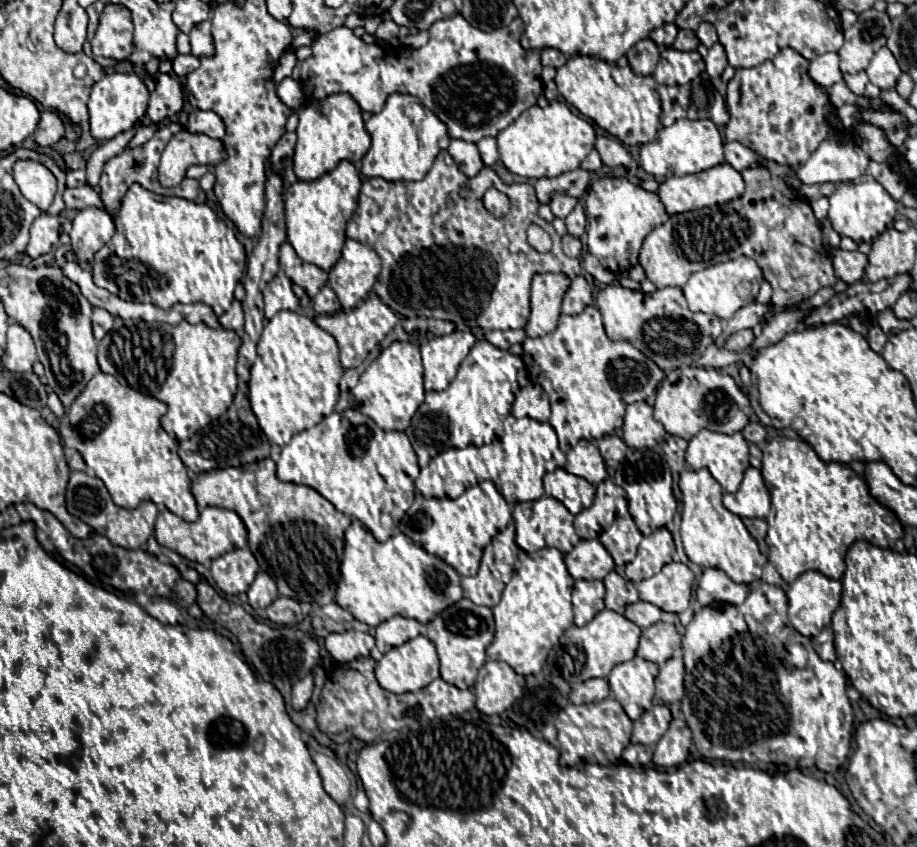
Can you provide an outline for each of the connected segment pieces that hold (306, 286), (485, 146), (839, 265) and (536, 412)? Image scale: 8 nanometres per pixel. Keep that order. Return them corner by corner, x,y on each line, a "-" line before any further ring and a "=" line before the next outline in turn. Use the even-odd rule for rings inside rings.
287,242
281,244
279,264
281,264
281,270
293,280
293,284
301,286
311,298
319,292
321,286
325,286
328,280
327,272
317,268
315,264
299,260
299,256
295,256
295,250
=
483,138
477,142
477,148
481,152
481,158
483,158
483,164
485,166
493,166
499,158
497,154
497,144
495,144
495,138
=
833,250
833,268
835,276
843,280
845,284
855,284
863,278
867,266
867,256
861,252
849,252
849,250
=
527,384
517,392
511,414
515,418
527,416
527,418
533,418
539,422
549,422
549,416
551,416
549,398
539,384

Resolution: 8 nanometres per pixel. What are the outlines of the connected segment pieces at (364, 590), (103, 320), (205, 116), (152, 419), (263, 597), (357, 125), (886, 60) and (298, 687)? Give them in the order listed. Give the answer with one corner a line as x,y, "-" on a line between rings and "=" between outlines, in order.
353,520
345,530
345,548
339,572
341,576
335,590
335,602
345,608
355,620
369,626
377,626
395,614
415,618
417,622
425,624
443,612
443,608
463,598
459,584
461,576
449,564
445,564
441,558
435,558
435,564
431,564
431,560
427,562
427,570
413,570
397,554
391,540
383,544
377,542
359,520
=
93,308
91,322
93,334
97,342
113,329
113,316
107,310
103,310
103,308
=
193,110
189,114
187,130
197,132
197,134
205,134
205,136
217,138
217,140
221,140
225,136
223,120
215,112
205,112
205,110
=
97,372
59,420
59,436
63,444
71,450
77,450
83,456
89,470
99,480
103,480
117,506
135,508
141,500
151,501
159,507
169,508
179,518
193,522
197,520
197,504
189,490
191,480
187,476
187,468
177,456
177,442
159,424
165,412
167,406
161,400
153,396
145,396
129,386
119,384
115,376
=
257,572
253,584
247,590
247,598
251,608
267,608
277,598
277,586
267,572
=
331,94
323,100
313,100
303,104
299,110
299,126
297,126
297,144
293,156
293,170
299,180
315,180
331,168
335,168
341,160
359,162
371,146
371,136
365,130
361,108
353,100
351,94
=
881,48
871,59
871,64
867,68
867,76
881,90
891,90
895,88
895,82
901,76
901,68
895,56
887,48
=
305,676
299,684
295,684
293,688
293,706
295,710
303,710
311,698
311,688
313,688
313,680
311,676

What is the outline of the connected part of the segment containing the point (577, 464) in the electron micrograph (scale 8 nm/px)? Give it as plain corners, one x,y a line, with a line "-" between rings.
581,440
575,448
571,448
567,452
567,464
565,470
585,478
591,484
599,484
603,480
609,478
607,468
603,464
603,458
597,450
597,446
593,446
587,440

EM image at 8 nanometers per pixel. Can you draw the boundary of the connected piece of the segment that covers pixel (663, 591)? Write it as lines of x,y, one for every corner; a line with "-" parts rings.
673,556
672,562
665,564
663,570
661,570
659,574
655,574
653,578
644,578
641,580
641,577
639,573
633,577
633,580
630,580
625,575
627,580
637,586
637,590
639,594
641,594
641,600
643,600
643,602
651,602
651,604
655,604
657,608
661,608
661,610
665,610
665,612
675,612
684,626
687,626
693,619
693,616
701,610
702,606
697,603
697,601
691,601
699,580
696,580
693,571
689,570
685,564
674,562

